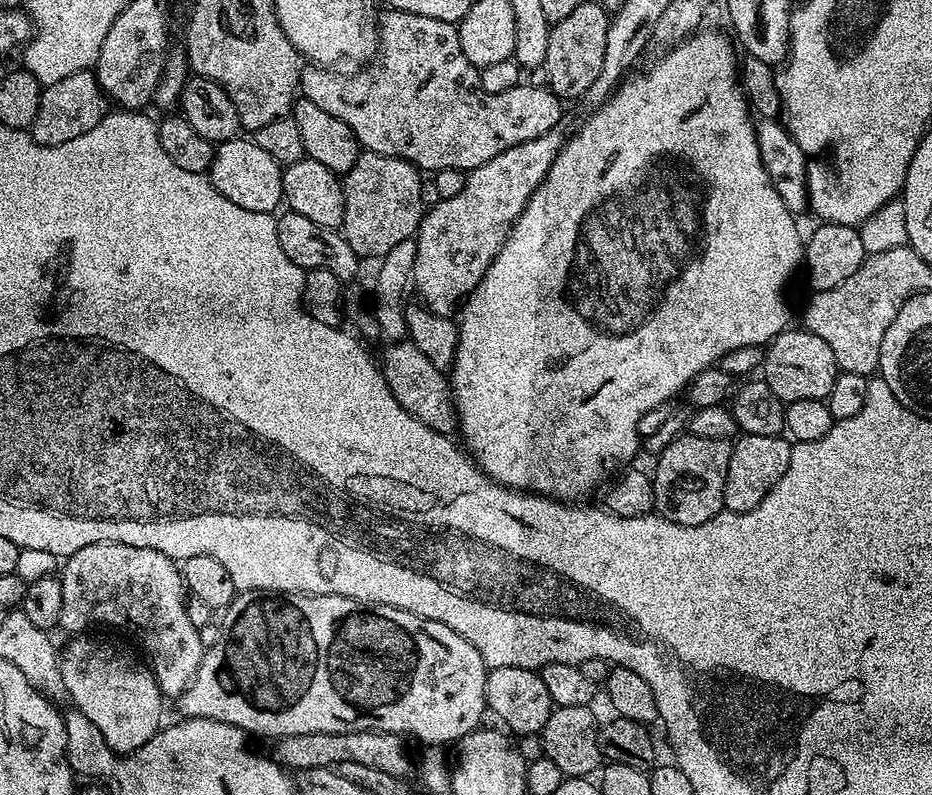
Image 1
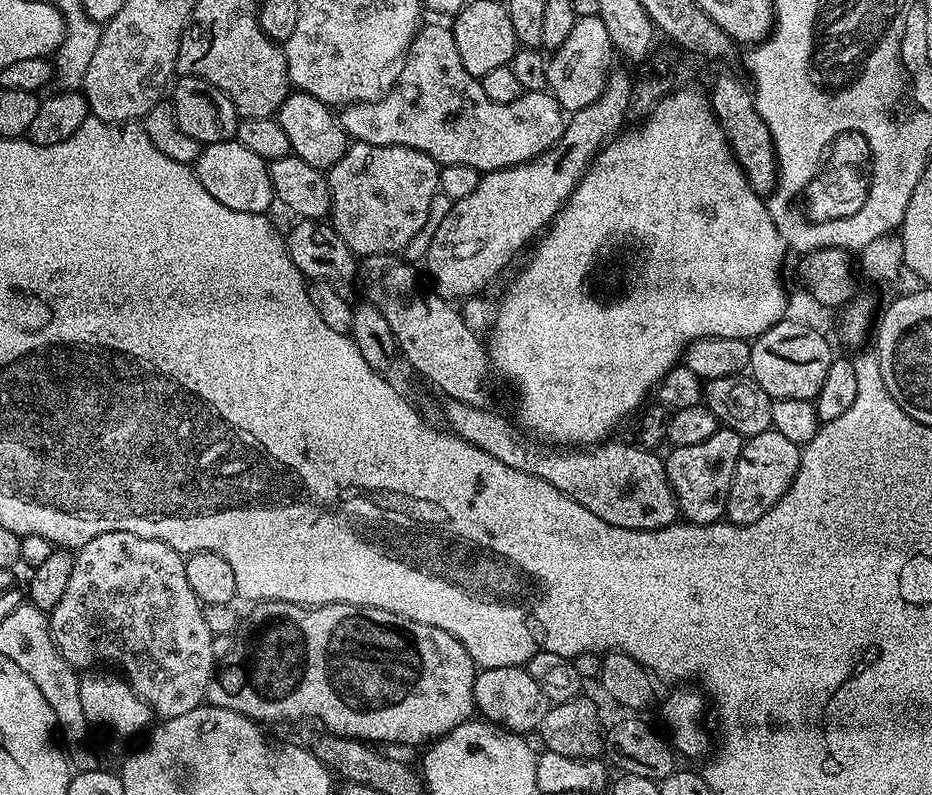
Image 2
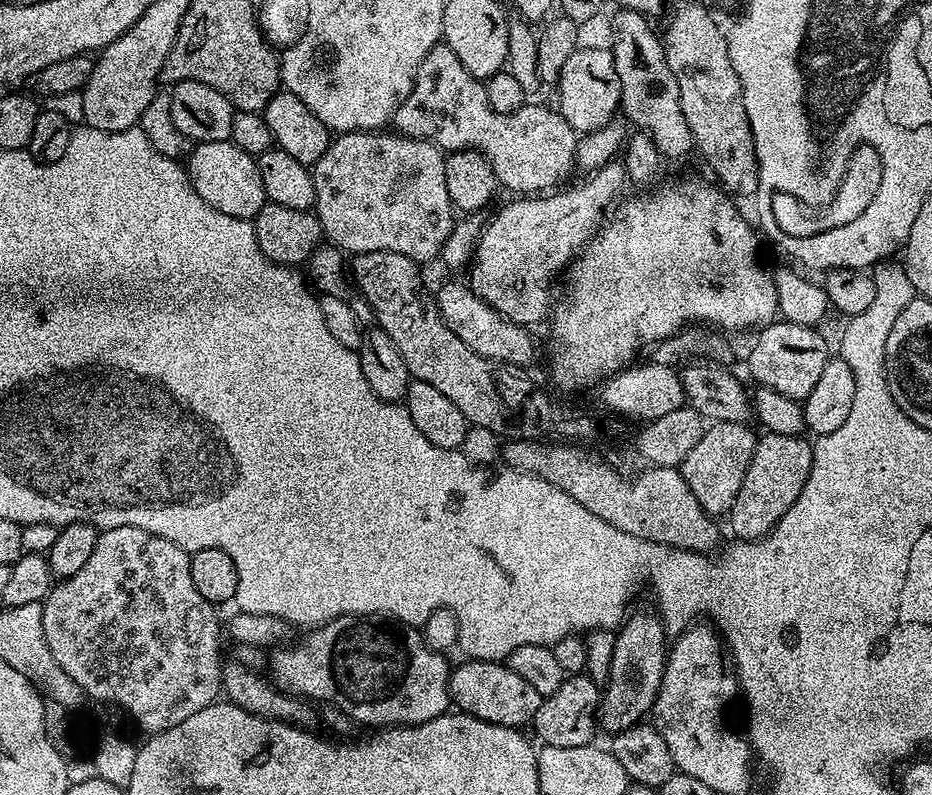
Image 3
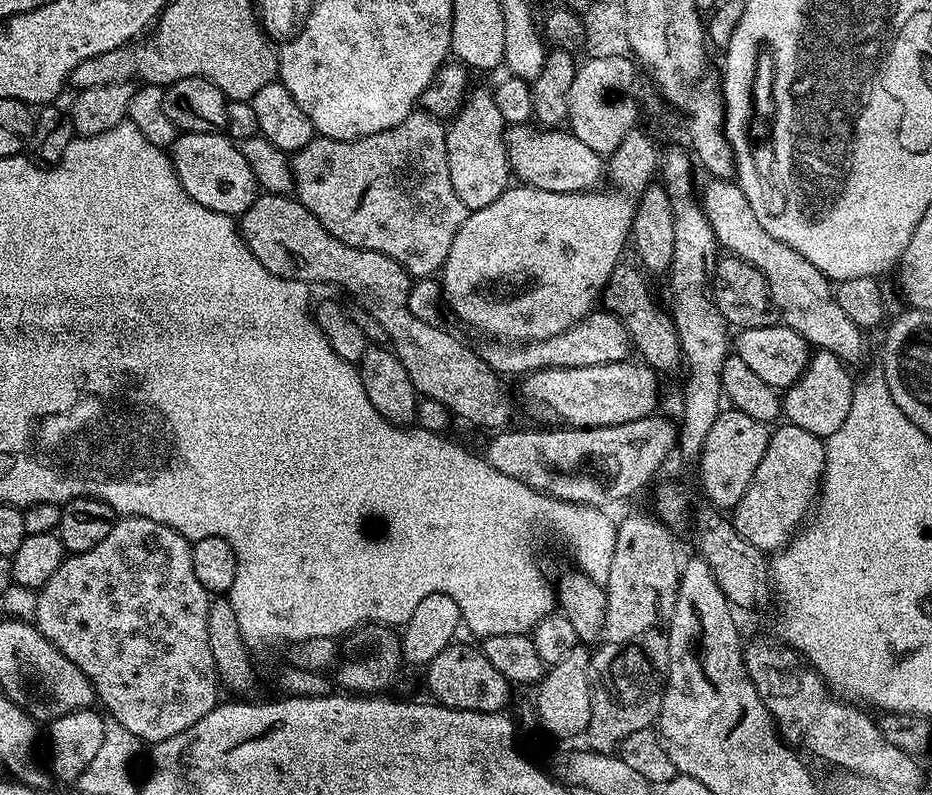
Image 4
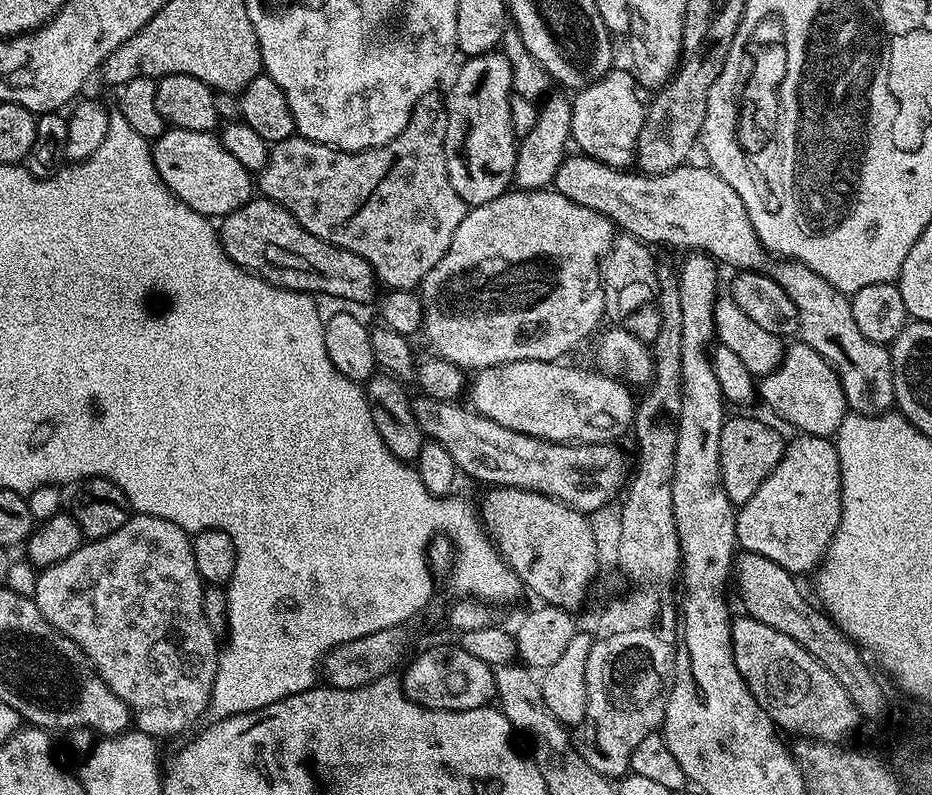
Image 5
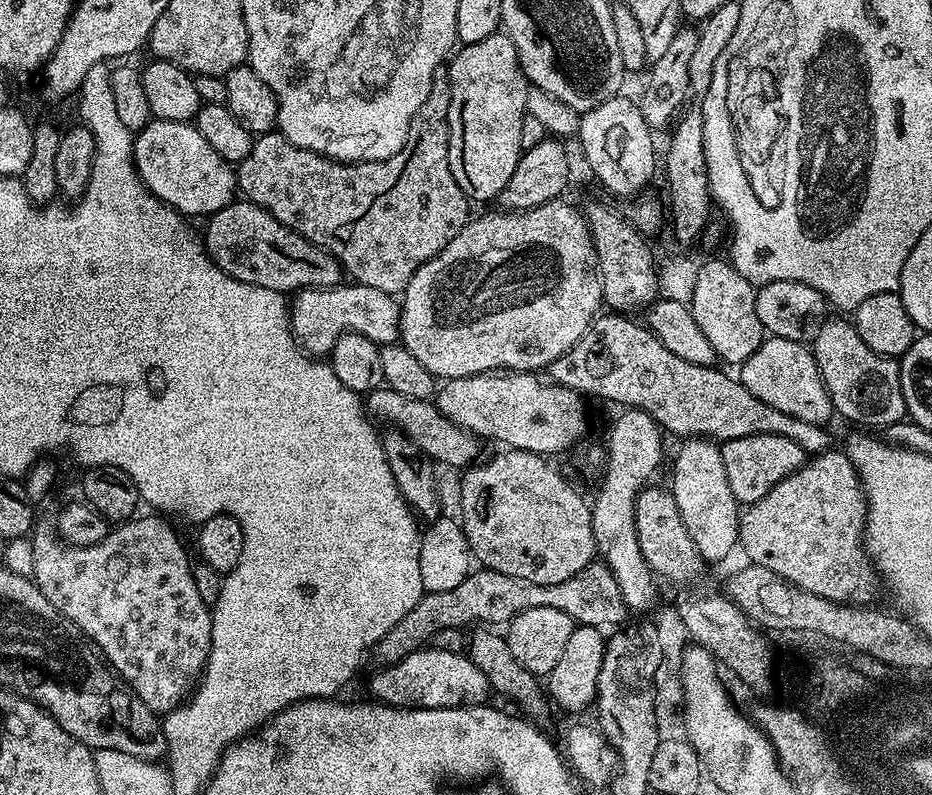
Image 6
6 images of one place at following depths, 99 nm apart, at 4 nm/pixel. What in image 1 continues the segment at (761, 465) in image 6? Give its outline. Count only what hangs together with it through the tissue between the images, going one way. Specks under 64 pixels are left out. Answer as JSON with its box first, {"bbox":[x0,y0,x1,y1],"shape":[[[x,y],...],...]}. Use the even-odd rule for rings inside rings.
{"bbox":[652,434,732,526],"shape":[[[691,434],[672,440],[655,457],[656,472],[652,477],[652,502],[655,511],[678,526],[698,526],[710,522],[718,513],[725,511],[724,487],[726,486],[726,466],[730,462],[732,444],[718,438],[698,438]]]}

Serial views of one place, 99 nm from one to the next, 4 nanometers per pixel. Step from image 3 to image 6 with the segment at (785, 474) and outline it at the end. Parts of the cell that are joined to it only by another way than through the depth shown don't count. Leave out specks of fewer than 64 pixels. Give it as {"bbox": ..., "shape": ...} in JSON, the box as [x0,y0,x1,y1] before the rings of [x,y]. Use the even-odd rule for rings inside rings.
{"bbox":[739,450,878,606],"shape":[[[829,450],[826,452],[817,452],[797,472],[791,472],[786,478],[782,478],[782,482],[778,482],[770,491],[762,498],[758,498],[758,502],[747,505],[743,509],[740,517],[740,538],[739,547],[744,548],[744,552],[749,557],[751,563],[758,566],[766,567],[772,570],[784,581],[802,591],[809,592],[814,595],[821,595],[822,598],[832,599],[836,603],[864,606],[869,603],[868,600],[876,592],[876,584],[878,585],[878,573],[866,551],[866,521],[868,519],[868,502],[864,499],[864,488],[860,485],[860,476],[854,470],[854,466],[850,462],[847,451]]]}

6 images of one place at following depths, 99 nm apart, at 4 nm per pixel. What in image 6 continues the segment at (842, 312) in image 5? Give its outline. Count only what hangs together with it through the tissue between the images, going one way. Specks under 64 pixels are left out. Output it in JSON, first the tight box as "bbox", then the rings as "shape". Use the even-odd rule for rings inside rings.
{"bbox":[810,319,906,430],"shape":[[[825,319],[814,333],[810,347],[816,365],[828,387],[832,407],[856,424],[869,424],[869,429],[883,430],[905,419],[906,409],[900,385],[900,365],[893,357],[879,356],[856,333],[855,323]]]}

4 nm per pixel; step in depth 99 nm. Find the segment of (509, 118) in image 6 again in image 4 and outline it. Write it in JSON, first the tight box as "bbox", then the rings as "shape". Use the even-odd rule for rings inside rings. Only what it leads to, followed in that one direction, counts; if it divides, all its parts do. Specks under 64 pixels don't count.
{"bbox":[446,87,510,210],"shape":[[[487,87],[475,88],[465,95],[460,111],[451,117],[446,128],[446,162],[450,166],[450,183],[454,186],[454,194],[458,194],[458,198],[462,198],[470,210],[490,206],[490,202],[494,202],[494,198],[498,198],[510,186],[508,146],[504,137],[506,125],[502,113],[498,106],[494,106],[494,98]]]}

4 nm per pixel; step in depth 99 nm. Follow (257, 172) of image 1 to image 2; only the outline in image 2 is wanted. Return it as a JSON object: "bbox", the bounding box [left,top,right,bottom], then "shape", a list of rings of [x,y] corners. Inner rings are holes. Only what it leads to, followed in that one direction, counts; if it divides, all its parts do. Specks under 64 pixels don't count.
{"bbox":[194,138,274,214],"shape":[[[235,138],[226,142],[214,142],[201,147],[200,157],[196,159],[194,171],[198,182],[206,186],[213,198],[218,198],[222,206],[230,206],[230,210],[238,210],[246,214],[264,214],[274,204],[272,183],[268,173],[269,161],[258,158],[246,150]]]}

